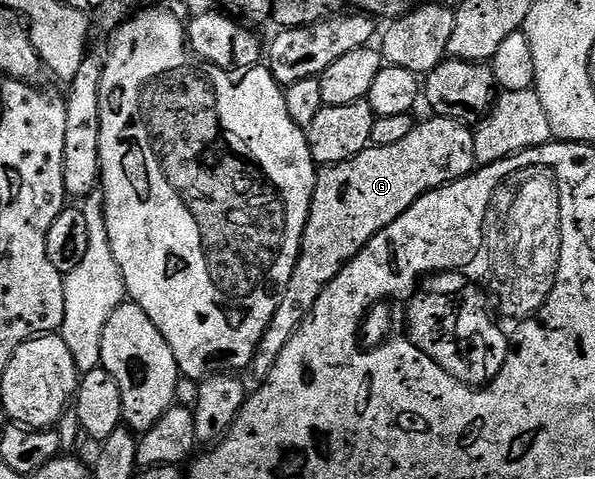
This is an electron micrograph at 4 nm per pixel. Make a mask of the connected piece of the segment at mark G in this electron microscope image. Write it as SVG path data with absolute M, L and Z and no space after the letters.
M431 116L428 122L416 124L409 136L397 144L370 145L357 157L326 167L315 179L303 244L299 248L299 258L295 260L293 276L278 299L270 324L270 337L282 339L285 332L302 322L318 300L319 293L369 239L393 224L393 220L400 218L422 194L456 182L476 166L472 127L455 118Z

